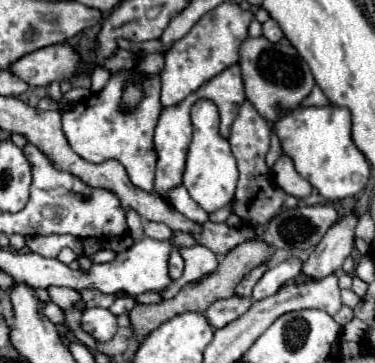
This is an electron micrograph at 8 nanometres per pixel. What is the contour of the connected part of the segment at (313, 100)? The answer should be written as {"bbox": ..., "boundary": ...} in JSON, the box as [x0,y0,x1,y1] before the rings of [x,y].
{"bbox":[302,86,328,106],"boundary":[[[314,86],[312,92],[306,96],[306,100],[302,100],[302,104],[304,104],[304,106],[326,106],[328,100],[326,100],[324,92],[322,92],[318,86]]]}

